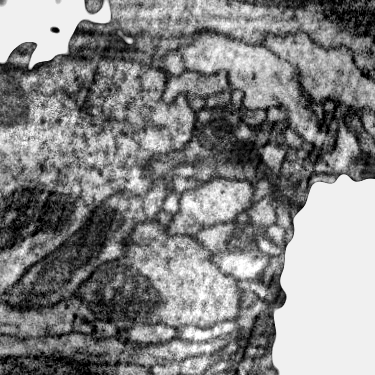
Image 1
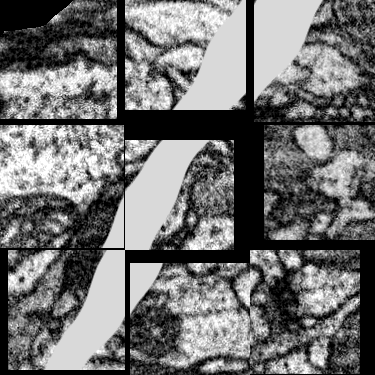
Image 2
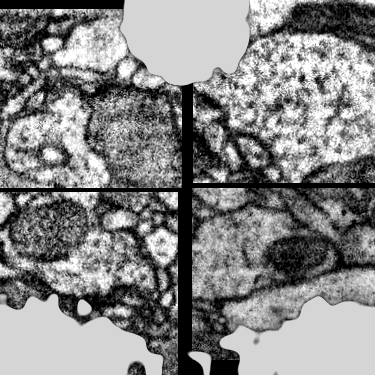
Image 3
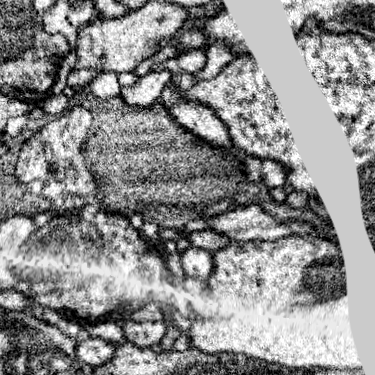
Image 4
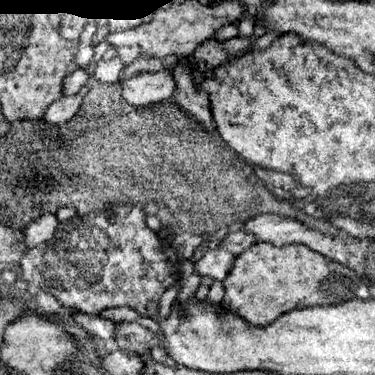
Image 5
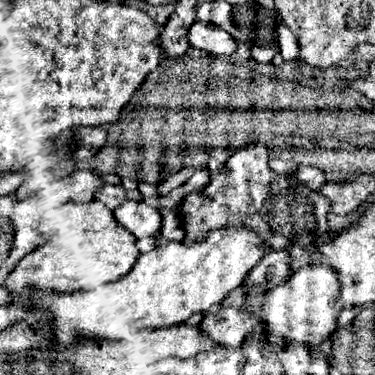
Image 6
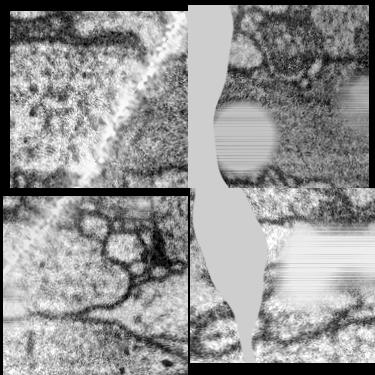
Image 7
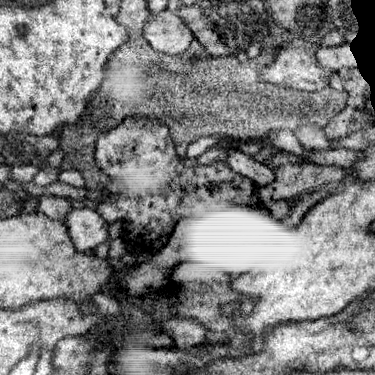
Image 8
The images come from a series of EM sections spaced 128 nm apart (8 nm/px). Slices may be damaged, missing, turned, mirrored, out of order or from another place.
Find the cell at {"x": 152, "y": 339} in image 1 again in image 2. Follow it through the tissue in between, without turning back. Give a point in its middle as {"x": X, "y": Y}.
{"x": 216, "y": 366}

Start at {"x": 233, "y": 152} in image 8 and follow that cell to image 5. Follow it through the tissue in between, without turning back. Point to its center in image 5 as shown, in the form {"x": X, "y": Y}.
{"x": 41, "y": 231}

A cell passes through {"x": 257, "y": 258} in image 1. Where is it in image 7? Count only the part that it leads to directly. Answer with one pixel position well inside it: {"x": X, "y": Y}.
{"x": 126, "y": 248}

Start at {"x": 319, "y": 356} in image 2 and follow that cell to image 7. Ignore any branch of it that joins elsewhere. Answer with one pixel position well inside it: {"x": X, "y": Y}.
{"x": 226, "y": 332}

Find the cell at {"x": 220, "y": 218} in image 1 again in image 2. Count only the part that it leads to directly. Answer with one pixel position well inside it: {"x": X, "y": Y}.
{"x": 211, "y": 236}

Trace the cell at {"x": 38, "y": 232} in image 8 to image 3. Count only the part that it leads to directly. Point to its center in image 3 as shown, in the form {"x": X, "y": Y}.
{"x": 232, "y": 254}

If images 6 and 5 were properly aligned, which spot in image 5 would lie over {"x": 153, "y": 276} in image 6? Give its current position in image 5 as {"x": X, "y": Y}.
{"x": 218, "y": 318}

